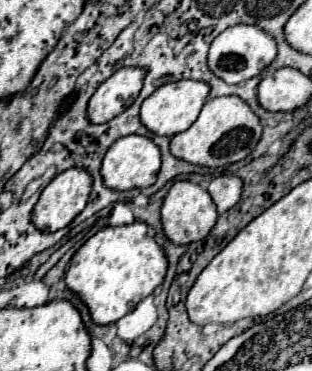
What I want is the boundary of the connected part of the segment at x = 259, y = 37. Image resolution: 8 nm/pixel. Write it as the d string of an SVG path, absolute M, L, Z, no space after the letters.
M236 24L226 28L222 34L218 34L208 52L208 68L222 78L228 84L238 84L242 80L248 80L256 74L260 74L270 62L276 58L276 42L258 26L246 26L246 24Z

